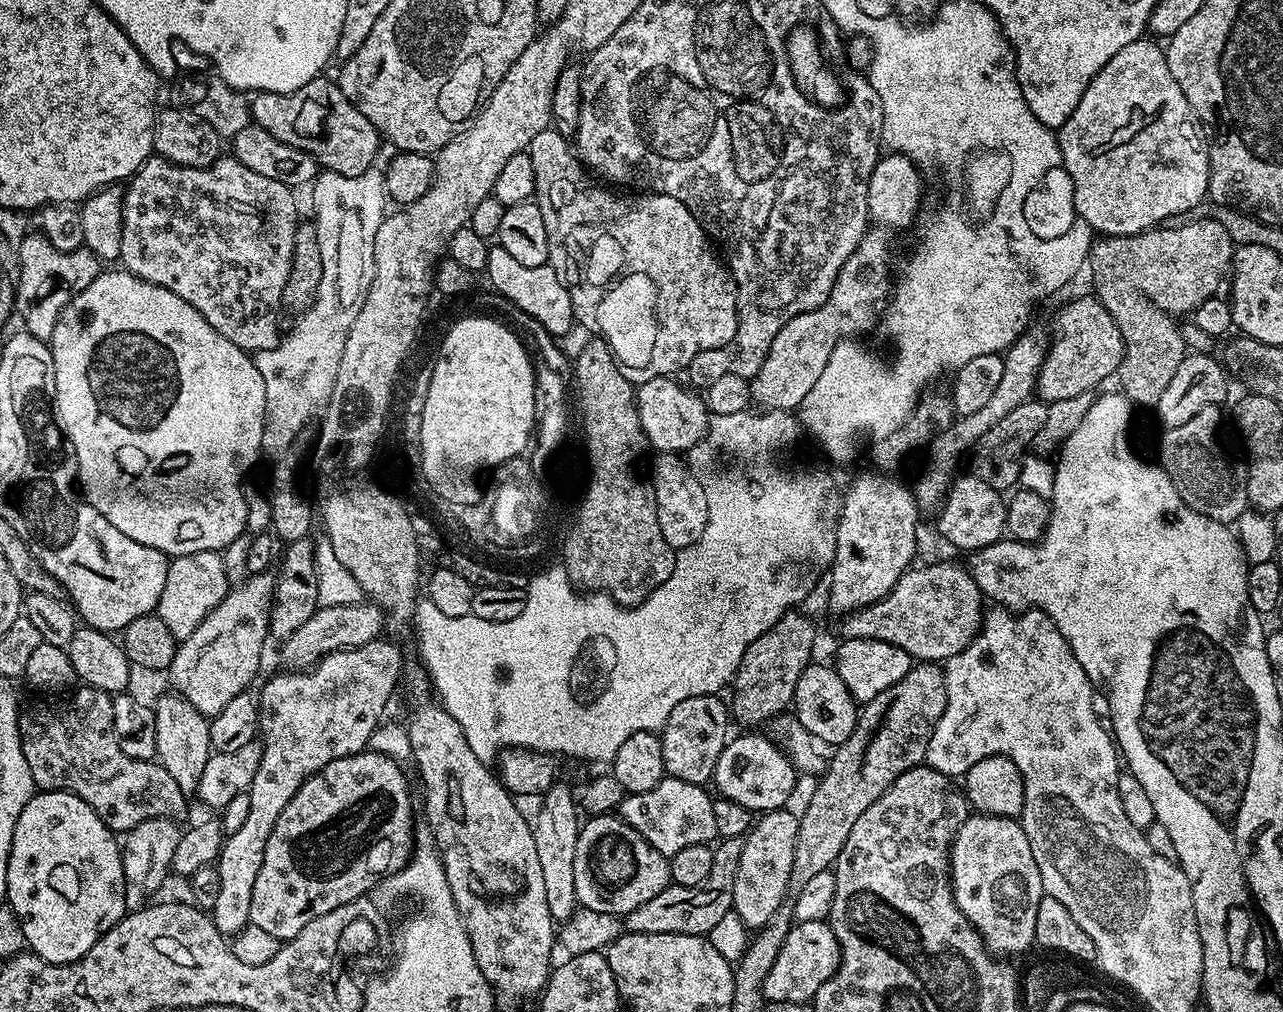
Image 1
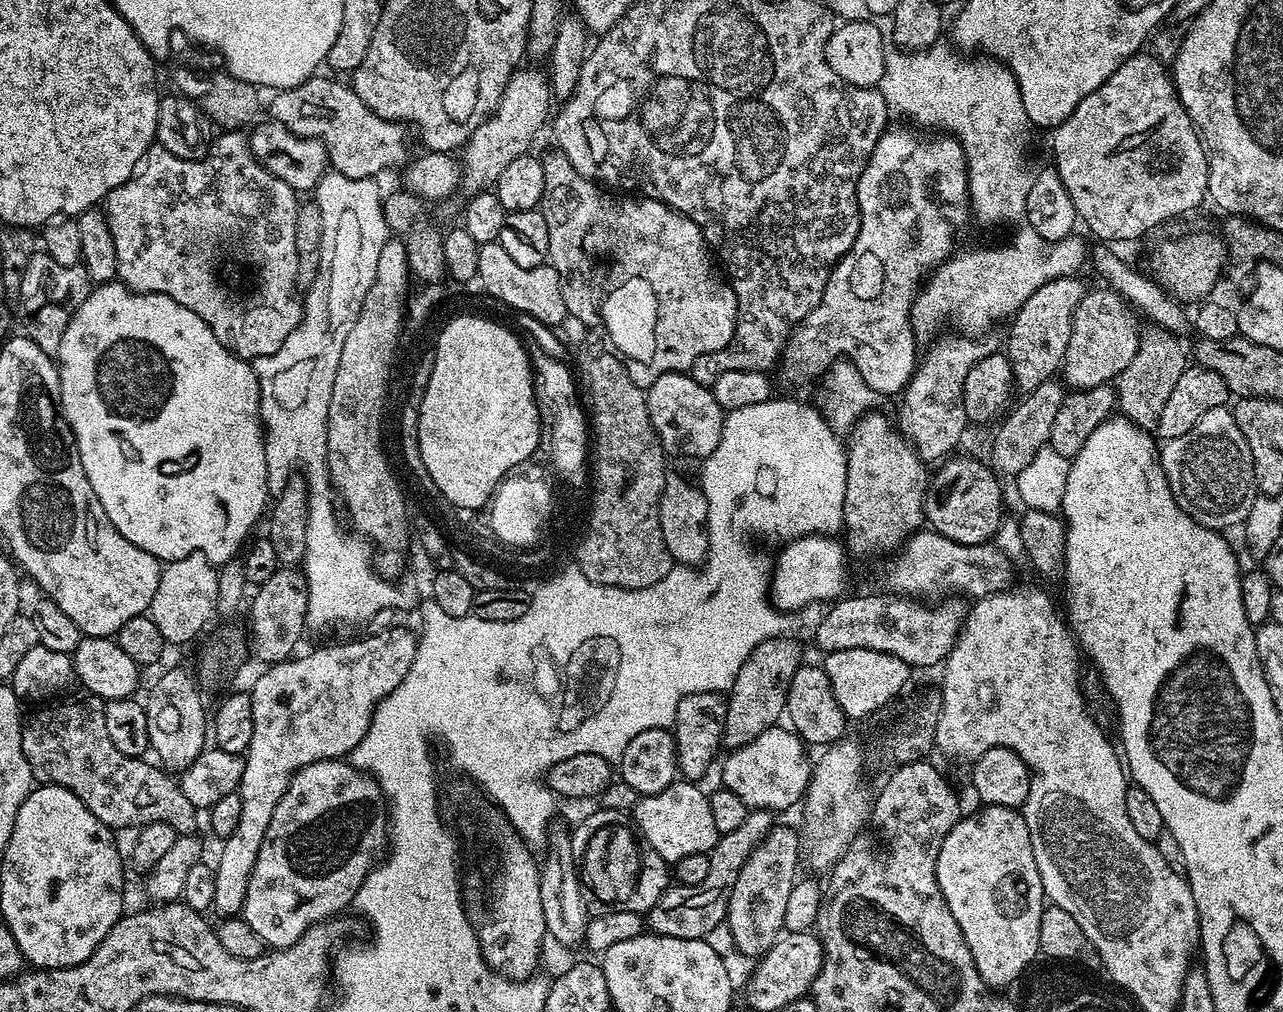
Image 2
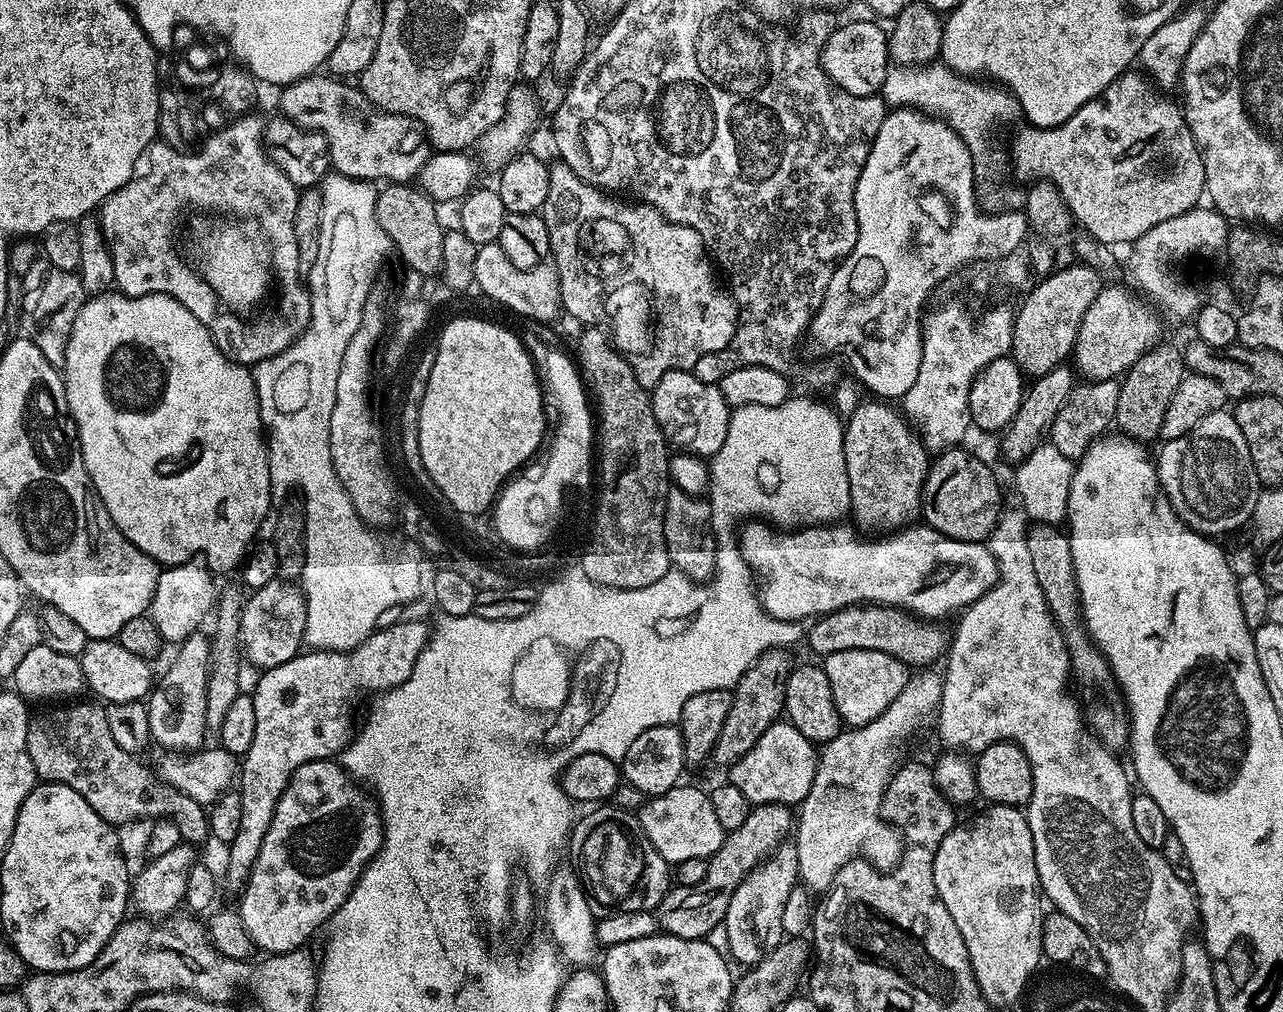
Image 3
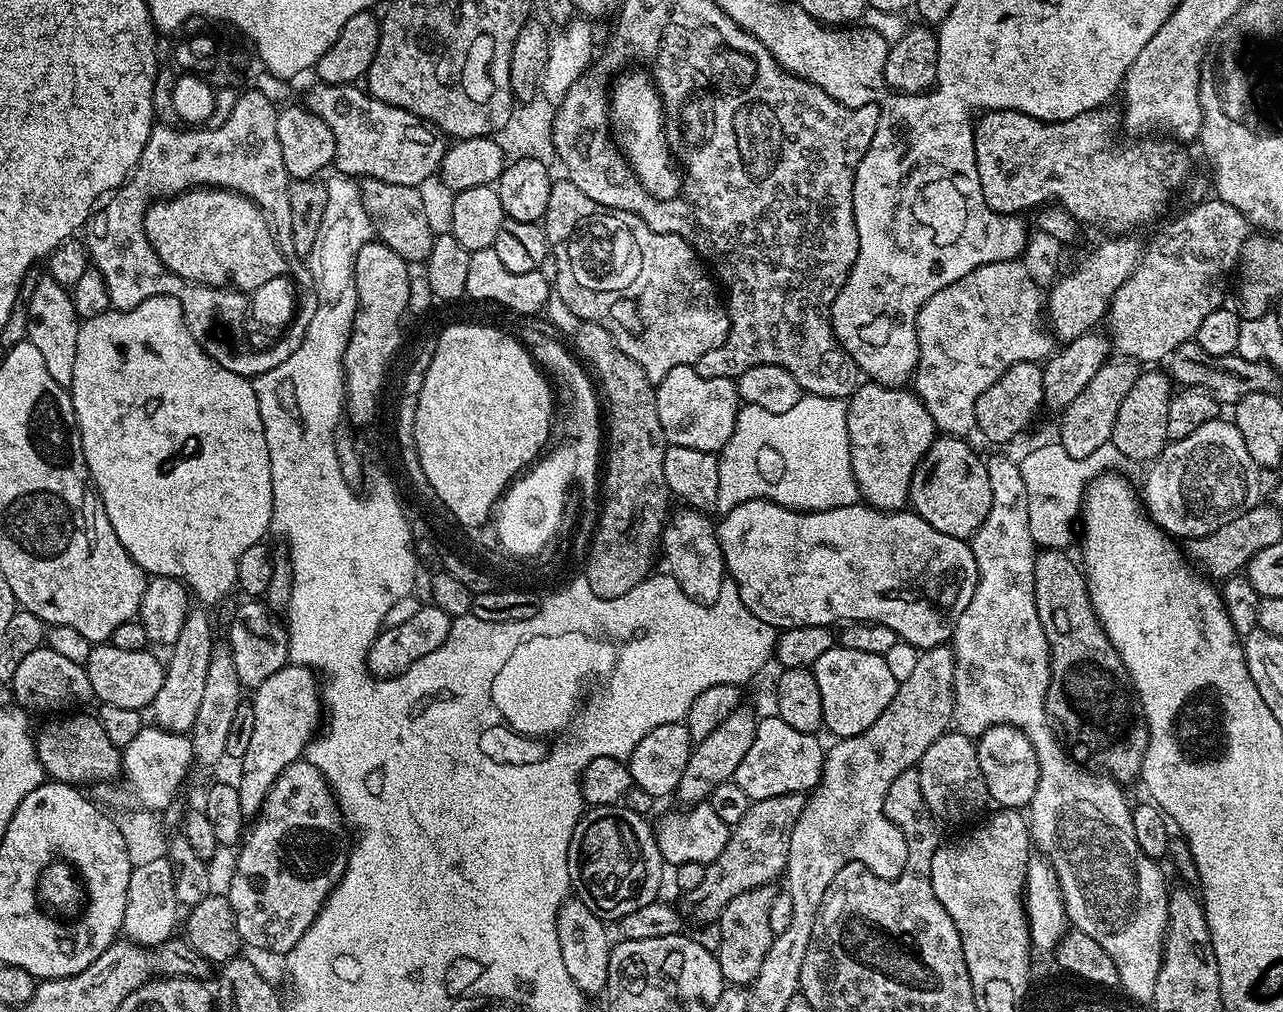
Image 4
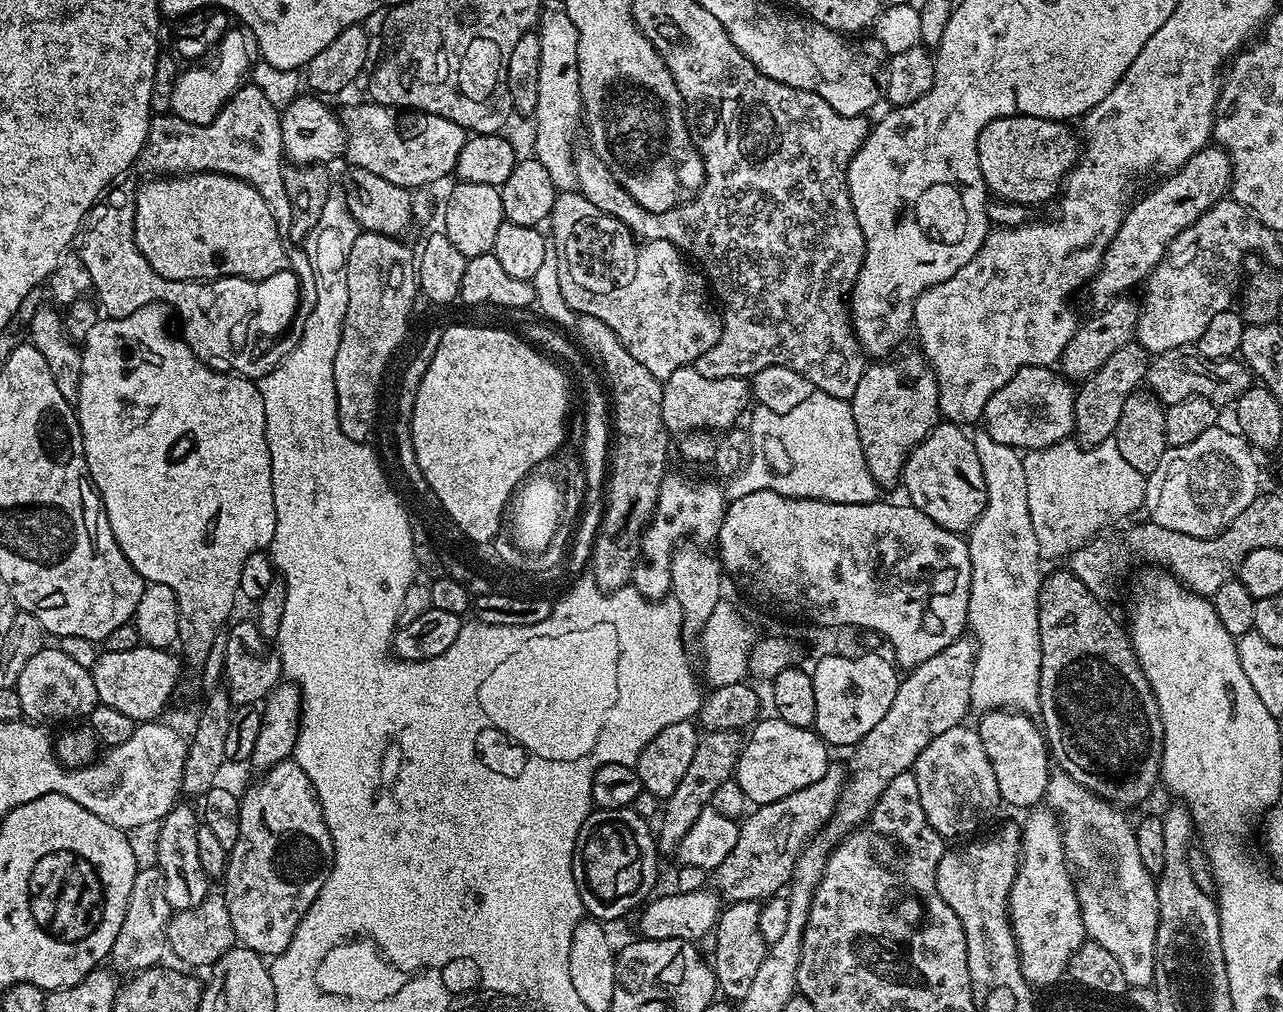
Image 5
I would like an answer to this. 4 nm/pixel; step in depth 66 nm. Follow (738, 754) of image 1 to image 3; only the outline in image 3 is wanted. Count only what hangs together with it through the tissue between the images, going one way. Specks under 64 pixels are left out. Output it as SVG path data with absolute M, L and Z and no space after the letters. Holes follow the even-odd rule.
M777 722L770 725L742 754L737 764L731 765L730 783L738 786L742 794L752 805L757 804L786 804L798 806L810 794L810 786L814 786L814 774L818 759L817 745L806 739L794 725L787 722Z

